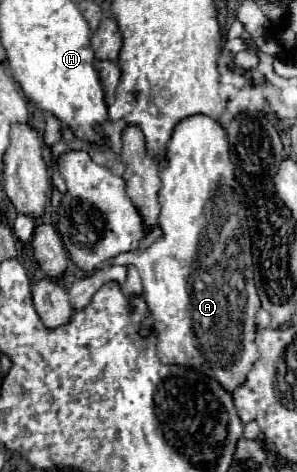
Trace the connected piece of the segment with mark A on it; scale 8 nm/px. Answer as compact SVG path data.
M186 117L172 133L172 139L166 147L166 163L162 165L162 187L158 193L158 201L162 205L158 219L162 235L144 251L122 253L114 257L114 263L132 263L140 271L144 283L144 301L152 315L152 327L158 335L158 359L164 365L184 365L194 369L218 381L228 393L232 393L246 381L248 371L258 359L258 349L254 343L254 319L260 309L260 299L254 287L252 257L248 257L244 191L232 173L226 131L210 117Z

